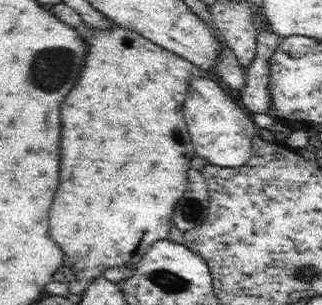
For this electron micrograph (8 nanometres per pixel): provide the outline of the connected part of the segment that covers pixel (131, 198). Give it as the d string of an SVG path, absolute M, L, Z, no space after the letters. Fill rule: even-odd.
M83 20L82 25L76 26L76 33L82 39L82 43L86 43L86 57L84 57L84 65L80 69L78 81L74 85L74 89L66 95L66 99L60 105L60 119L62 119L62 133L60 133L60 177L58 177L58 189L52 201L52 209L50 209L50 227L52 227L52 237L64 247L66 255L70 255L74 269L80 271L78 277L86 279L86 283L96 277L100 277L100 271L104 271L106 267L114 267L114 265L127 265L136 263L142 259L142 256L150 249L153 243L159 239L166 239L172 223L172 211L176 201L184 195L186 191L186 173L188 173L188 165L190 159L194 157L194 147L188 135L188 129L184 125L182 119L182 105L184 105L184 97L190 89L190 83L194 77L200 77L200 67L190 59L184 59L183 55L178 52L170 51L162 46L158 47L156 43L152 43L150 39L140 35L139 32L132 28L124 27L122 23L116 23L113 20L107 20L102 28L94 28L86 24Z

